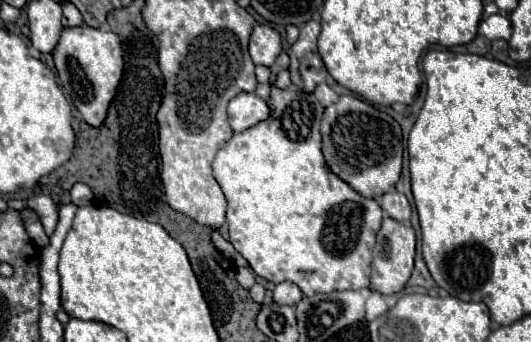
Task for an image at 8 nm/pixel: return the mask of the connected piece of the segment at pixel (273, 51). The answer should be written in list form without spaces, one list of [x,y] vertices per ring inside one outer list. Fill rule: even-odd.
[[[256,24],[250,36],[250,56],[254,64],[272,66],[278,54],[282,52],[280,34],[266,24]]]

